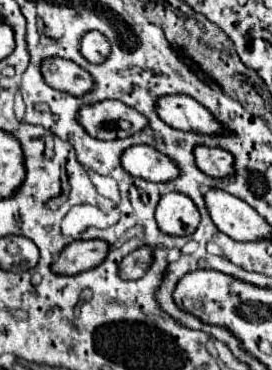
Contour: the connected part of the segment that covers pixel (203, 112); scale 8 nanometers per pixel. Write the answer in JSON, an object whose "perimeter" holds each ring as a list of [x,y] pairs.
{"perimeter":[[[167,95],[157,101],[159,117],[173,129],[205,133],[205,135],[221,135],[229,133],[221,121],[217,121],[209,109],[201,103],[193,101],[187,95]]]}

